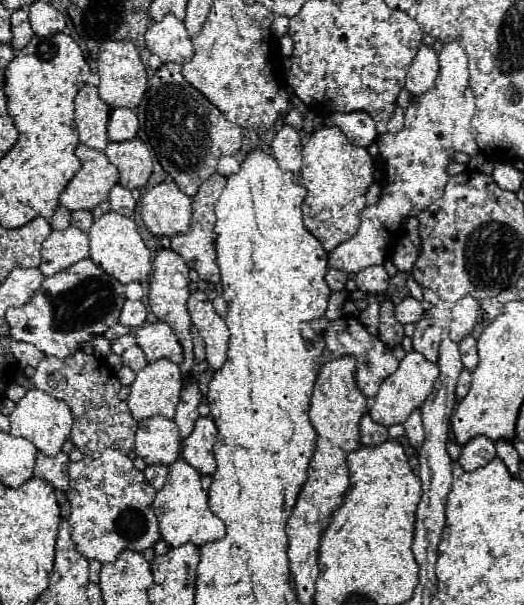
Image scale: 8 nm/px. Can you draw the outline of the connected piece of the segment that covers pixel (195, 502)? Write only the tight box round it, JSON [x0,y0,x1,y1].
[153,457,225,547]

